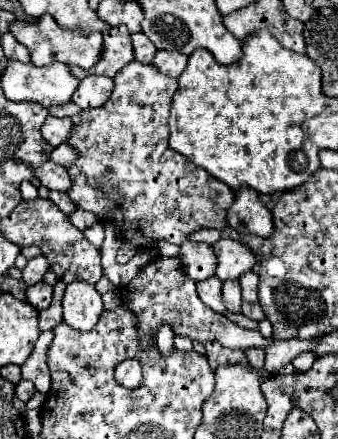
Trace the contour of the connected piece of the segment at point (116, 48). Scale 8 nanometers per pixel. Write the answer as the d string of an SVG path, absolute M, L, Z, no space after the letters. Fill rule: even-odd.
M114 26L110 30L102 32L104 36L104 48L100 54L100 60L88 68L76 68L70 66L70 74L78 80L82 80L88 74L102 74L108 78L114 78L114 74L126 66L130 60L134 60L134 50L132 50L132 42L130 42L130 32L126 26Z

